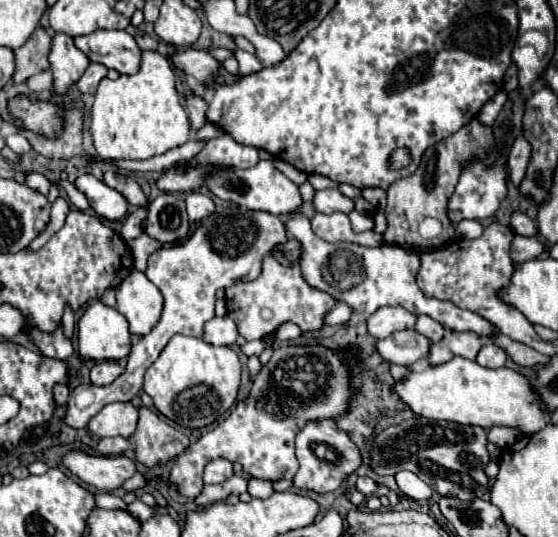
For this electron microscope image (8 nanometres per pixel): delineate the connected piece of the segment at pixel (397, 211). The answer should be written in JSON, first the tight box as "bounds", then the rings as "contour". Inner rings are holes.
{"bounds":[383,119,495,253],"contour":[[[473,119],[467,125],[463,125],[457,133],[447,137],[447,143],[439,141],[439,143],[431,145],[423,153],[421,165],[417,167],[417,171],[409,177],[397,179],[387,189],[387,207],[385,207],[387,231],[383,235],[385,243],[407,247],[415,253],[433,251],[433,249],[439,249],[439,247],[451,243],[451,239],[455,239],[455,229],[453,229],[453,223],[447,219],[447,199],[459,179],[461,161],[467,161],[471,157],[481,157],[483,161],[489,163],[489,159],[485,159],[485,149],[493,149],[493,145],[495,145],[493,129],[483,125],[479,119]],[[427,217],[435,217],[443,225],[441,235],[435,237],[433,241],[427,241],[417,233],[417,225]]]}

